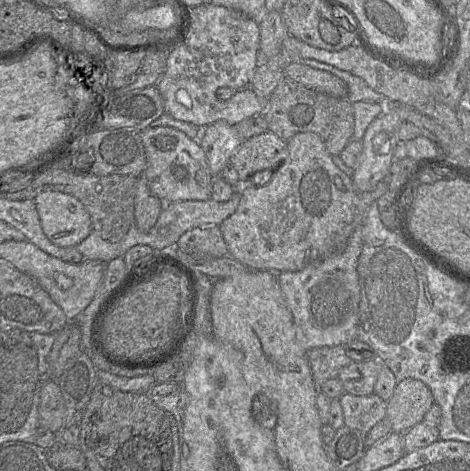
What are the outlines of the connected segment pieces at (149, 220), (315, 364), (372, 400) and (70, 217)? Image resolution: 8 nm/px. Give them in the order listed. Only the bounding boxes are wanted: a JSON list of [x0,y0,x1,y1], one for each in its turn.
[[134,178,165,233],[307,346,352,386],[339,392,387,435],[34,191,93,247]]

